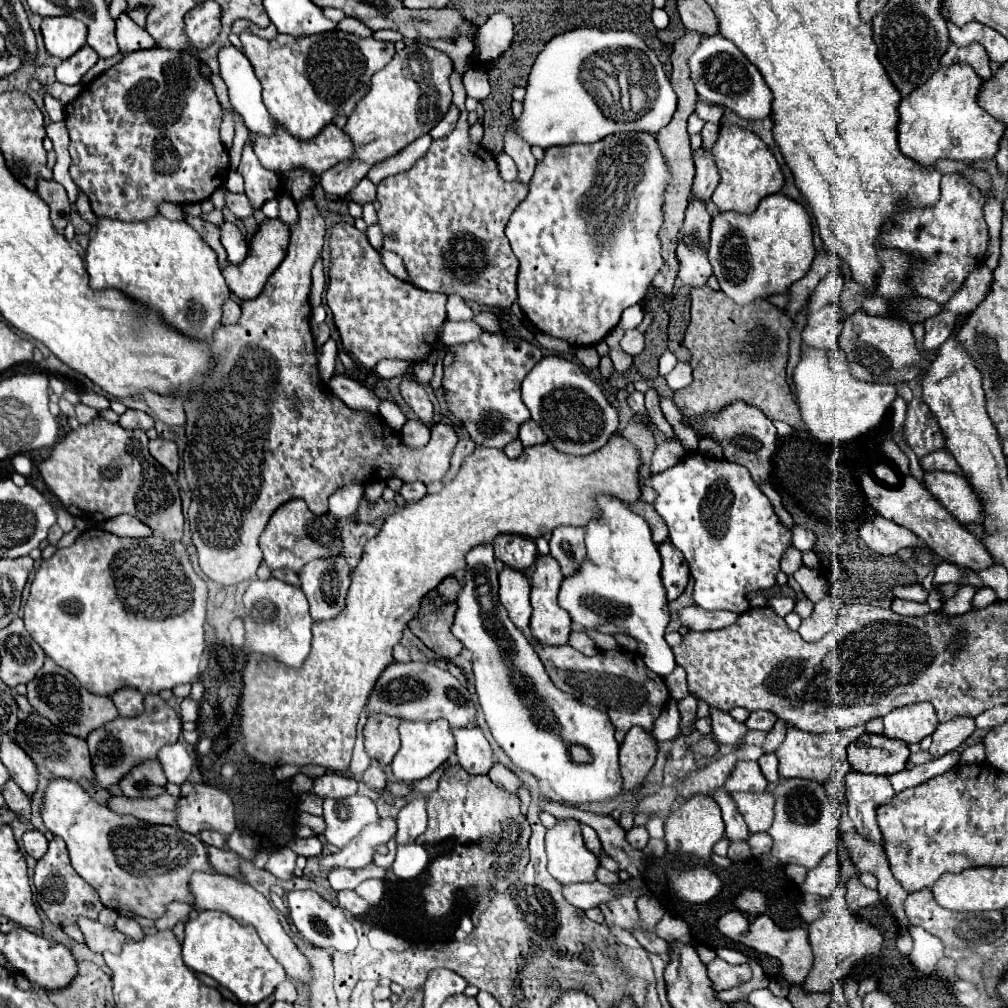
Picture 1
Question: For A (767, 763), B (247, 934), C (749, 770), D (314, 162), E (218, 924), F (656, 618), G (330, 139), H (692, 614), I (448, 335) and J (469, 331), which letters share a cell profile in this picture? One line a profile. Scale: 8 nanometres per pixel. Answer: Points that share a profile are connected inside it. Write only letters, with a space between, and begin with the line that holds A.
A
B E
C
D G
F
H
I J

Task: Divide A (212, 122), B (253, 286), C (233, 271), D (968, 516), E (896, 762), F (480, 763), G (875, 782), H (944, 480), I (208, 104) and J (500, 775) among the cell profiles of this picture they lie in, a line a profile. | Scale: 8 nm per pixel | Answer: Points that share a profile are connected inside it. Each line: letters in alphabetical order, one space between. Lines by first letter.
A I
B C
D H
E
F
G
J

